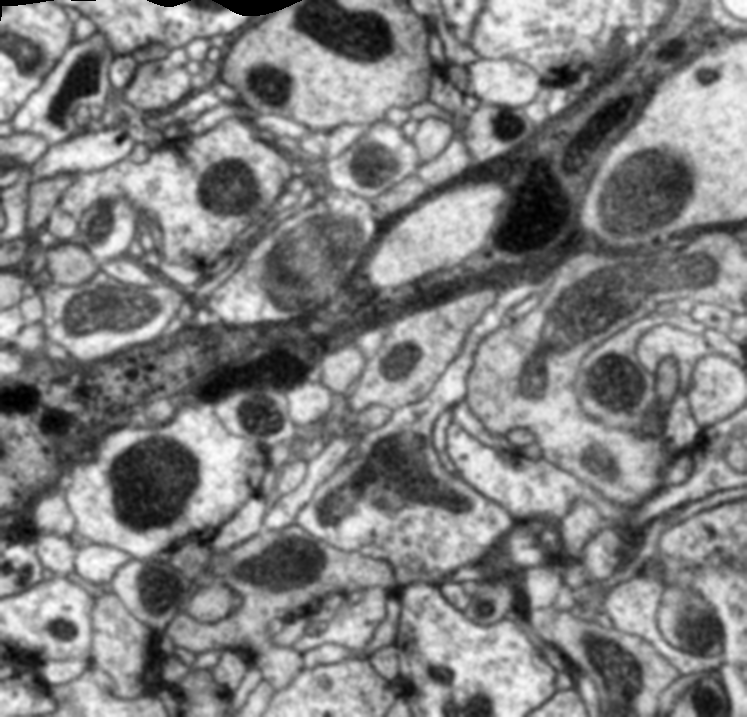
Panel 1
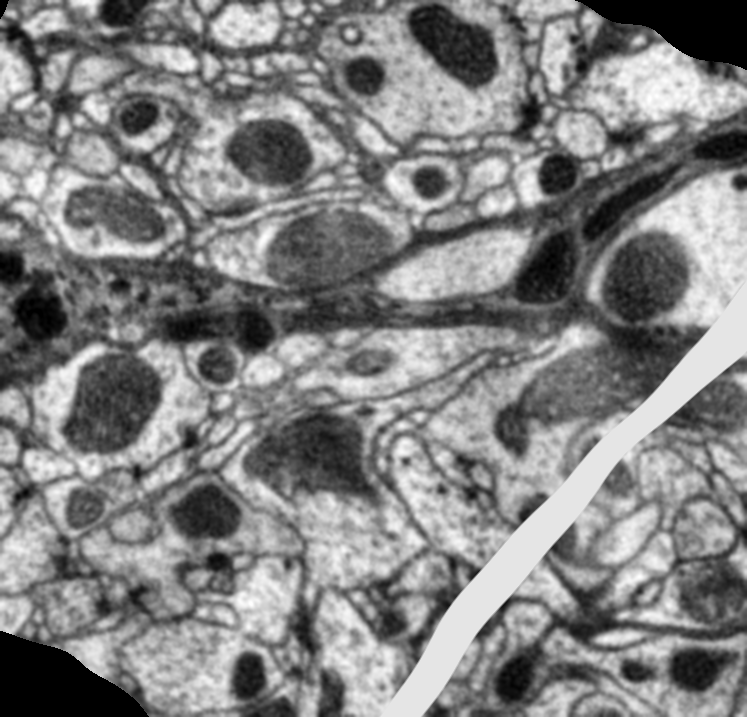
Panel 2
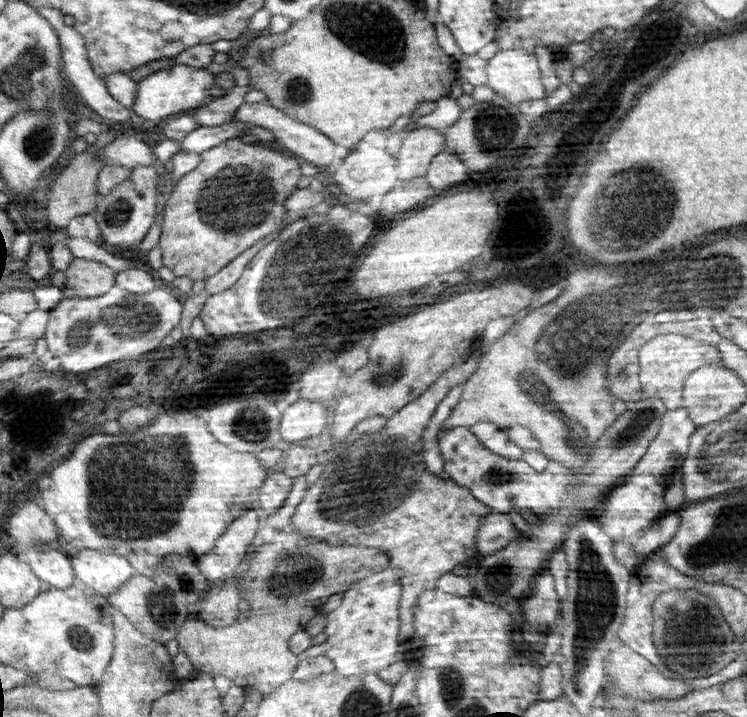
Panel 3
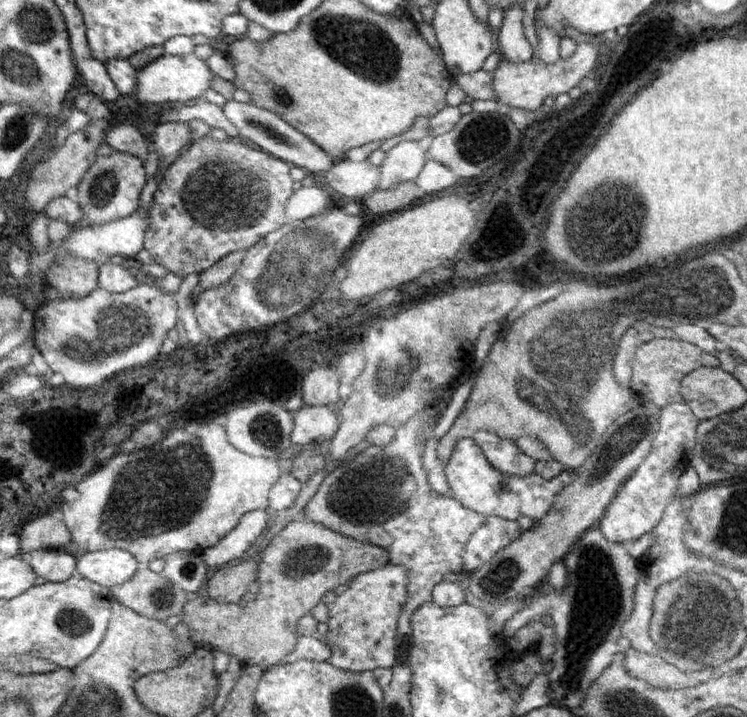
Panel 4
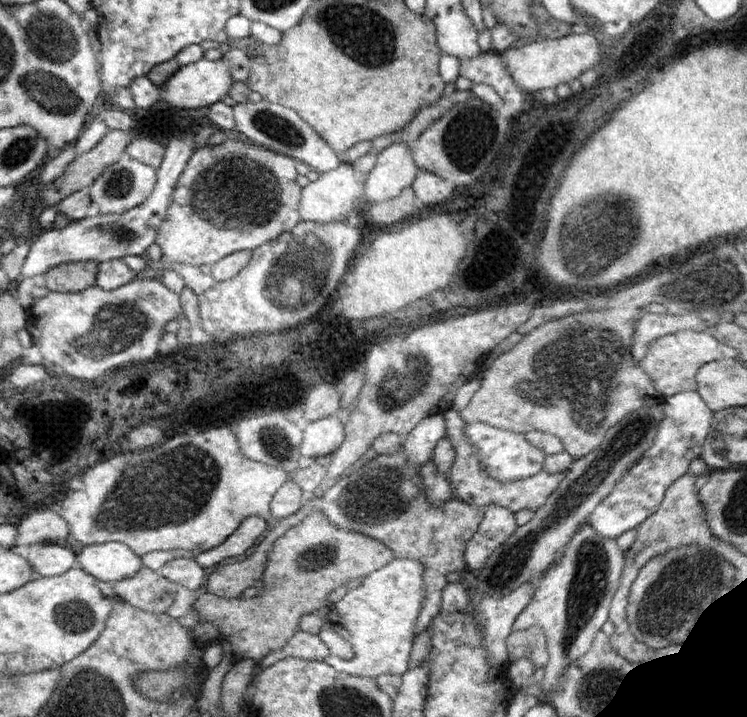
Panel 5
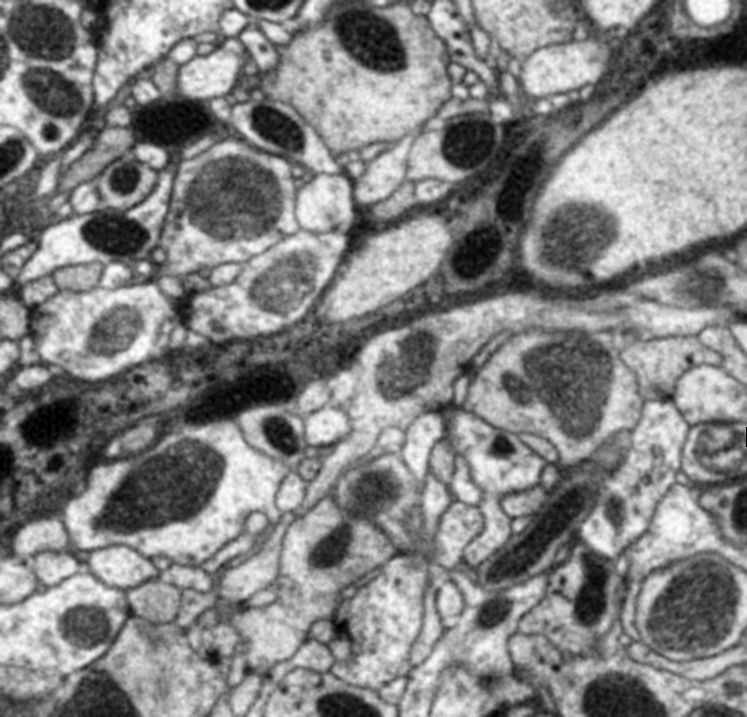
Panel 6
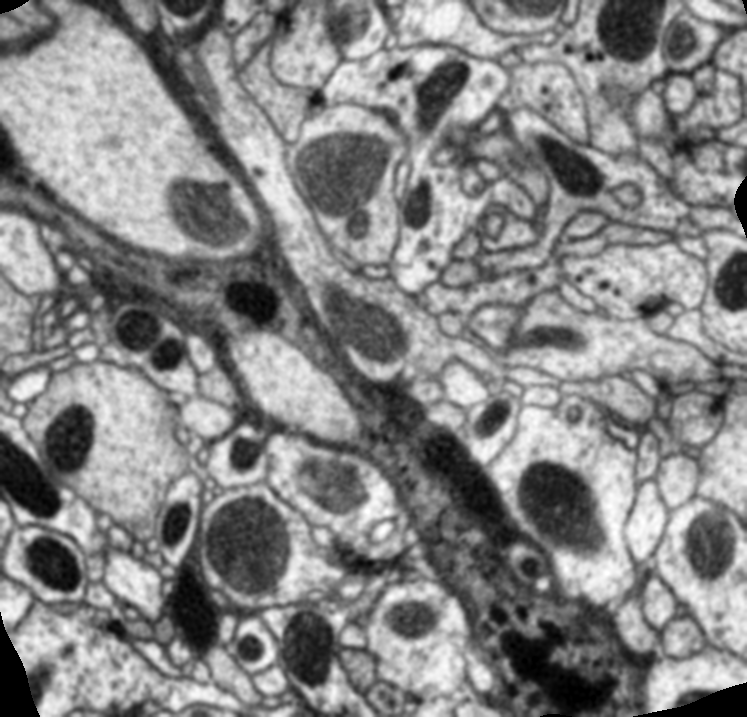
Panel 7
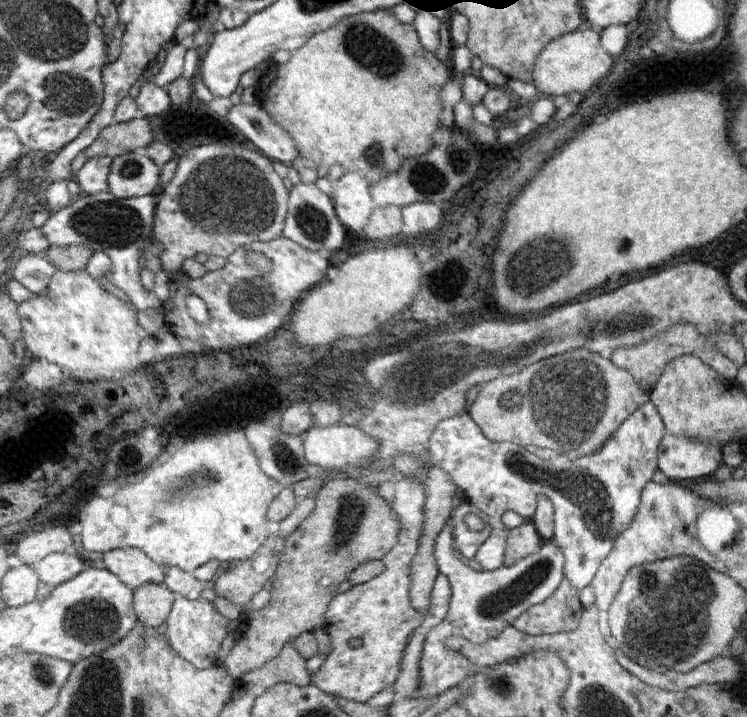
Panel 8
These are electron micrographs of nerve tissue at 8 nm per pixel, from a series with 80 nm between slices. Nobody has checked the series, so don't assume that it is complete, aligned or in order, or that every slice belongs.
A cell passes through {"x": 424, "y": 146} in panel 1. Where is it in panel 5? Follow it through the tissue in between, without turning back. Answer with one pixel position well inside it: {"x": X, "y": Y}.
{"x": 395, "y": 169}

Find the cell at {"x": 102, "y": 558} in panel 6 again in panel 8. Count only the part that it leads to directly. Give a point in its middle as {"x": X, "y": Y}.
{"x": 131, "y": 566}

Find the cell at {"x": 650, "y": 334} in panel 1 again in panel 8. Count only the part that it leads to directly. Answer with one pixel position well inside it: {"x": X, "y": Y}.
{"x": 646, "y": 362}

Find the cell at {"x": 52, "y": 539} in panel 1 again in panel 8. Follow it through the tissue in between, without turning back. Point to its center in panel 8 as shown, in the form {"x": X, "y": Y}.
{"x": 55, "y": 568}

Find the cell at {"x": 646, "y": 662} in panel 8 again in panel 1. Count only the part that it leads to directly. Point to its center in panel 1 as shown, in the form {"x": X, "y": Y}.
{"x": 685, "y": 621}

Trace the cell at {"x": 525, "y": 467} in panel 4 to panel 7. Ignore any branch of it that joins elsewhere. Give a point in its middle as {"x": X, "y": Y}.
{"x": 432, "y": 90}

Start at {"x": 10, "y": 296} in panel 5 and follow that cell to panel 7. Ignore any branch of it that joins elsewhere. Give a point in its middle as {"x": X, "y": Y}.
{"x": 432, "y": 712}

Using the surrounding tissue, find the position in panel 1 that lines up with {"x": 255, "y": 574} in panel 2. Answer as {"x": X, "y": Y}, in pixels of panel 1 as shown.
{"x": 349, "y": 607}

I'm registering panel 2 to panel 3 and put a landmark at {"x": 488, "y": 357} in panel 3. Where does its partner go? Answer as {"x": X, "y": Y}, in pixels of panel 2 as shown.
{"x": 474, "y": 390}

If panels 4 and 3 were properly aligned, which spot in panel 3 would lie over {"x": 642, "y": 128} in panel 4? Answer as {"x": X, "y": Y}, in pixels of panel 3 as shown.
{"x": 646, "y": 125}

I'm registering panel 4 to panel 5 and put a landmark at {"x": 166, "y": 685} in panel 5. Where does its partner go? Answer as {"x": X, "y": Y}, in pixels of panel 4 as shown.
{"x": 172, "y": 691}

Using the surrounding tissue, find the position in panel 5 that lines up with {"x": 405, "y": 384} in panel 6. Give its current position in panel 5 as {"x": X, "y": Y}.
{"x": 405, "y": 394}

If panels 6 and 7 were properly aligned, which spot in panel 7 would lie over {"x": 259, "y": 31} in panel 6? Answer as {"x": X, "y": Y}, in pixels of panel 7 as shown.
{"x": 96, "y": 557}

